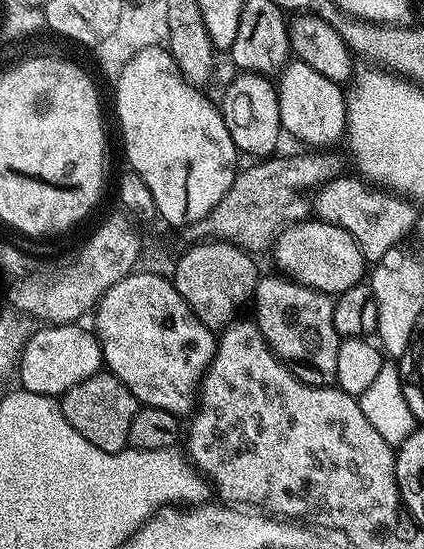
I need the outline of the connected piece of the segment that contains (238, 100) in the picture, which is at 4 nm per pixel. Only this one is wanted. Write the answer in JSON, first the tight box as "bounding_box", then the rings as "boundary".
{"bounding_box":[219,74,283,159],"boundary":[[[236,74],[238,77],[225,89],[219,100],[219,108],[227,123],[227,131],[231,131],[231,139],[242,154],[250,153],[250,158],[264,159],[274,152],[277,140],[283,137],[281,120],[279,119],[279,99],[277,86],[266,74]]]}

